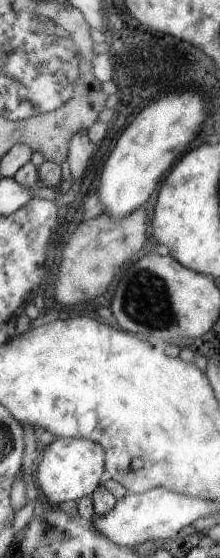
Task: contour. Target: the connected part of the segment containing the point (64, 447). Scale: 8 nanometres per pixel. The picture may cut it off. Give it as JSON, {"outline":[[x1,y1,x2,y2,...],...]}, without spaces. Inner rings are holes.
{"outline":[[57,438,49,447,41,449,35,466,34,480,53,507,60,503,78,501,96,492,105,470,105,449,92,440]]}

